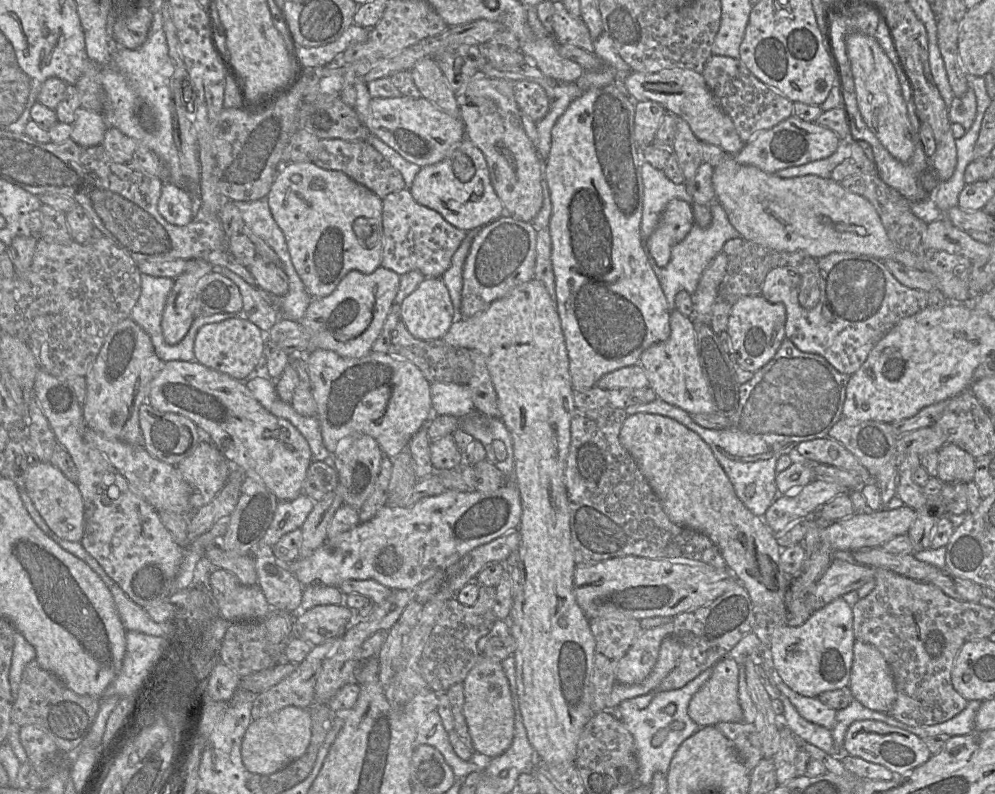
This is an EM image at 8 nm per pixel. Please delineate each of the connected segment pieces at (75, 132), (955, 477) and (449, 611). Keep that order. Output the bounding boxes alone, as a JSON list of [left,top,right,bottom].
[[70,107,108,147],[937,444,976,484],[420,585,497,732]]

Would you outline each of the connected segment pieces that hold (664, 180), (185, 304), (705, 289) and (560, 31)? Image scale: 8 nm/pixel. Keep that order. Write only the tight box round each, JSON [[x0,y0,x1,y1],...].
[[641,163,694,241],[162,259,215,345],[690,251,727,325],[551,2,594,52]]

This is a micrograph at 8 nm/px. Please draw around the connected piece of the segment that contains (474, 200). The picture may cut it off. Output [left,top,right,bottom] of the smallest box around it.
[409,138,505,232]

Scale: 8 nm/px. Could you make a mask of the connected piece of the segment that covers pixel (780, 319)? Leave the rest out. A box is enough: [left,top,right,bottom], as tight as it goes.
[726,295,786,372]

